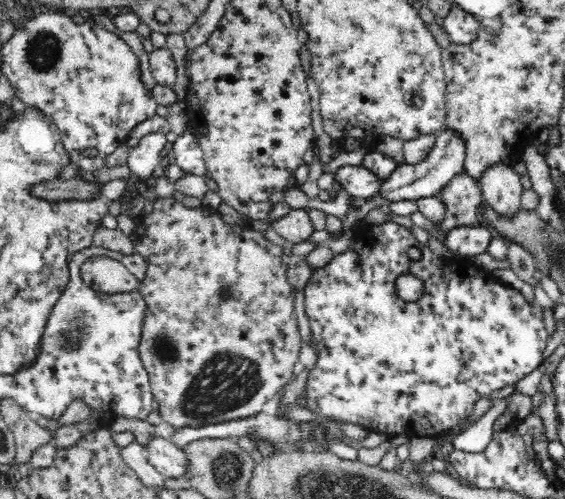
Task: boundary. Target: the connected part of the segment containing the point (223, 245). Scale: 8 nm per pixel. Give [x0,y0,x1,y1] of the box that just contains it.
[132,197,303,428]

